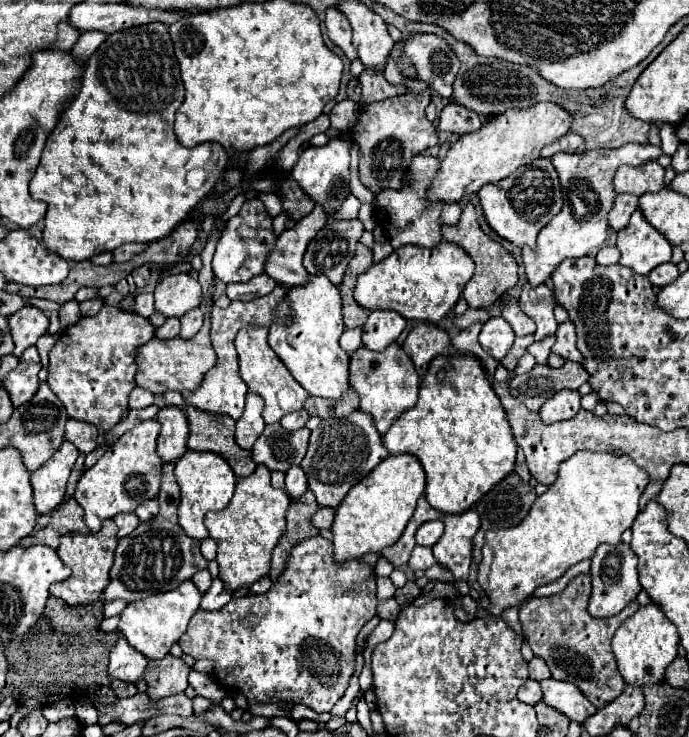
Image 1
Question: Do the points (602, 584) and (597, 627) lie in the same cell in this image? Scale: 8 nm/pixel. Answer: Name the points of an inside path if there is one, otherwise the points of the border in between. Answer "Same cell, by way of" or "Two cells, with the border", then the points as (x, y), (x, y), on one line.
Two cells, with the border (590, 573), (592, 590), (588, 611), (591, 616), (595, 618), (616, 616), (633, 600), (637, 599)

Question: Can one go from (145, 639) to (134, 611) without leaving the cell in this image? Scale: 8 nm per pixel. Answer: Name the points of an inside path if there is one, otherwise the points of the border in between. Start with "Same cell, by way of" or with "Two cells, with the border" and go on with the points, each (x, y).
Same cell, by way of (143, 639)

